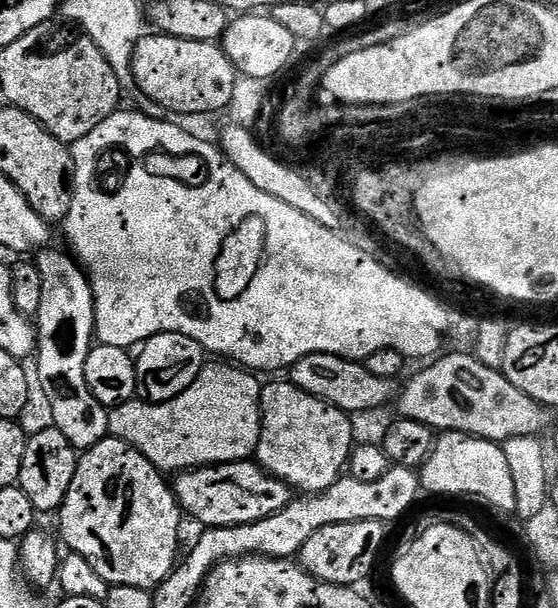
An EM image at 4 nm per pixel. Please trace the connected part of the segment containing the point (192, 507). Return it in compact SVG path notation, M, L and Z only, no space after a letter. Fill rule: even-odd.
M257 460L229 461L223 465L204 465L201 469L184 469L173 478L172 488L178 507L187 518L199 521L199 526L215 529L216 527L240 527L244 523L260 523L276 511L284 511L289 501L294 500L295 490L286 481L279 481L268 470L263 469Z

